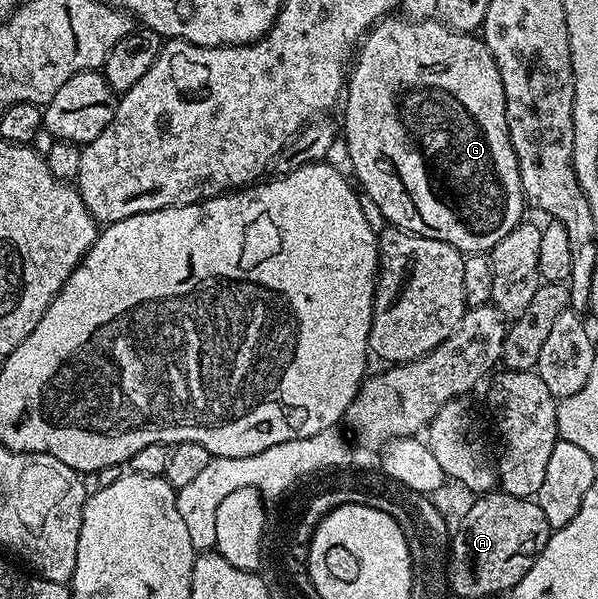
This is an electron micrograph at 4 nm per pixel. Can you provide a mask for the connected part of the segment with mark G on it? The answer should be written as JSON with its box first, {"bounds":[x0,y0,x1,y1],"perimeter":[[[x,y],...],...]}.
{"bounds":[341,17,524,253],"perimeter":[[[383,17],[366,32],[362,40],[363,48],[355,59],[355,68],[350,68],[349,78],[345,83],[345,98],[342,100],[343,127],[341,123],[341,139],[347,142],[347,159],[359,178],[358,186],[362,194],[387,218],[390,226],[400,231],[410,231],[413,235],[424,235],[430,239],[440,239],[453,245],[464,253],[487,253],[505,237],[518,223],[524,222],[523,186],[519,176],[517,157],[513,153],[511,134],[507,128],[507,102],[505,89],[501,85],[501,73],[497,73],[497,65],[484,45],[482,38],[471,33],[452,31],[442,21],[420,19],[418,21],[406,17]]]}

